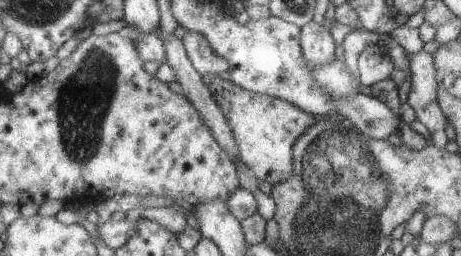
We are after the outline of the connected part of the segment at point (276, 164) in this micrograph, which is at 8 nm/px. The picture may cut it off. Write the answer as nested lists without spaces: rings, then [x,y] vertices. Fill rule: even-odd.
[[[219,75],[204,76],[204,80],[233,128],[245,165],[249,166],[261,181],[267,181],[272,187],[288,180],[294,169],[294,143],[318,117],[295,107],[288,101],[249,91],[233,83],[231,79],[221,79]]]

